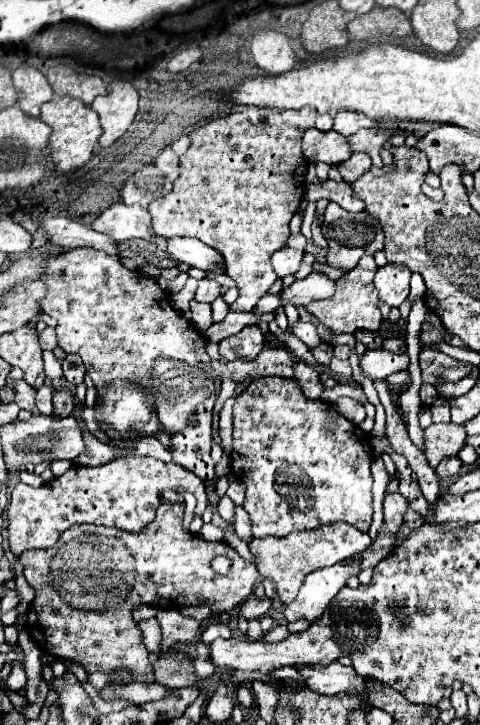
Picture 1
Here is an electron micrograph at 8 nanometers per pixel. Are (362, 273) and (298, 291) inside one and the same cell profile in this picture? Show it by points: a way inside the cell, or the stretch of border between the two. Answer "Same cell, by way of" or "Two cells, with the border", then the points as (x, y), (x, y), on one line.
Two cells, with the border (307, 307), (309, 304), (312, 304), (313, 302), (324, 300), (330, 298), (331, 296), (334, 296), (335, 292), (337, 291), (336, 281)

